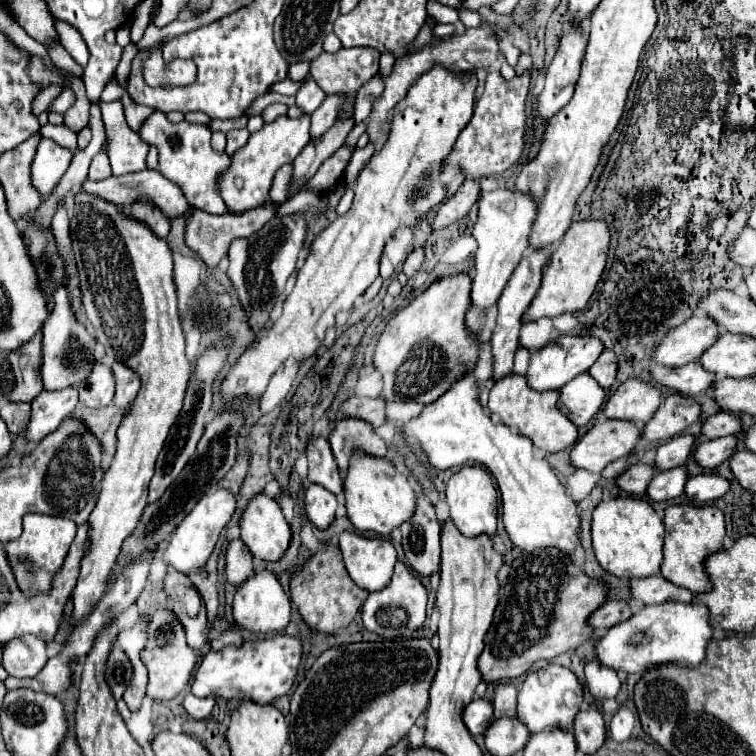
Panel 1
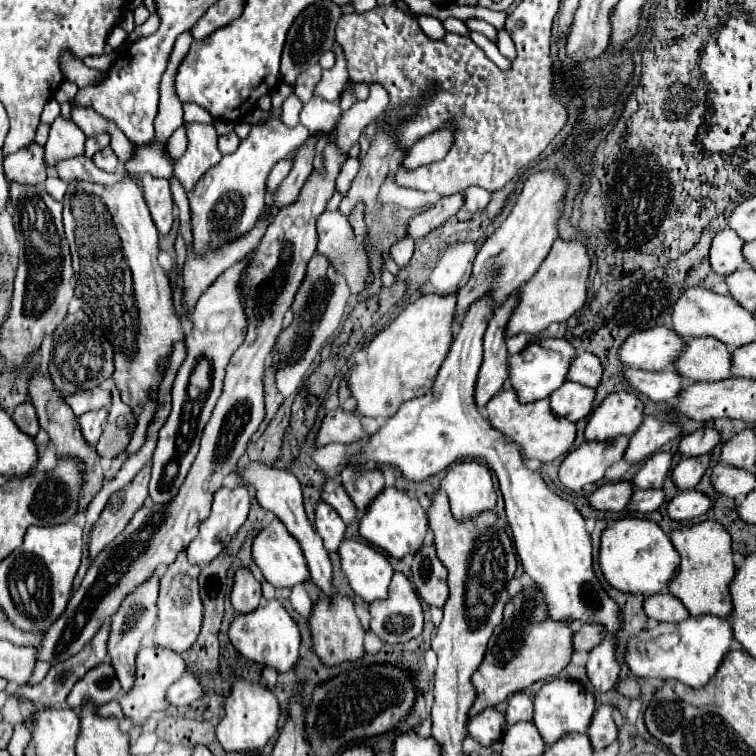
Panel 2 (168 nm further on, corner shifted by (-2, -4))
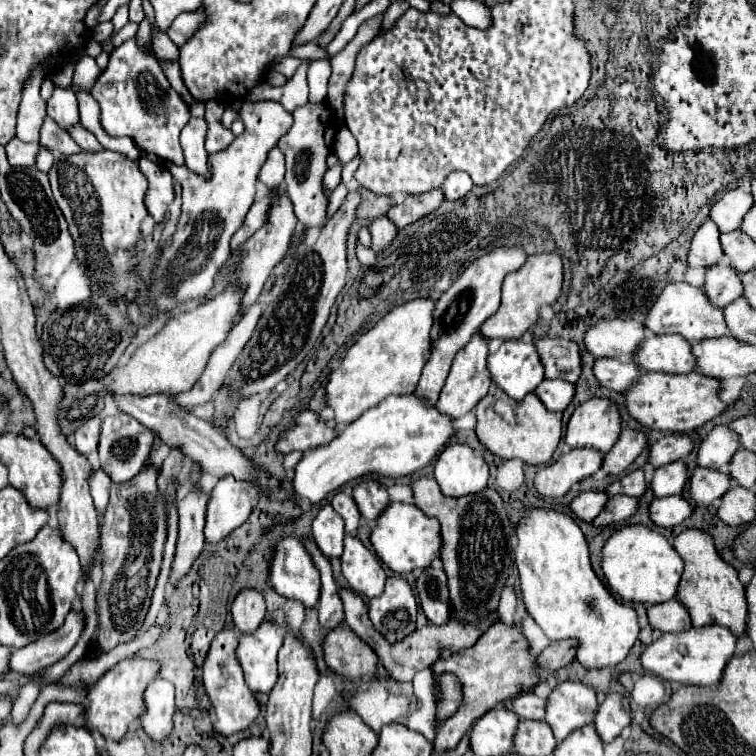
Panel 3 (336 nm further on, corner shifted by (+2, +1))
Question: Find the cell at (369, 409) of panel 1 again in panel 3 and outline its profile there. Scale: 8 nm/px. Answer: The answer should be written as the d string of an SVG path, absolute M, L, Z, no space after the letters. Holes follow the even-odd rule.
M305 410L295 418L295 426L281 436L277 450L283 454L289 454L293 450L303 452L307 450L307 446L323 446L329 444L333 438L337 438L337 430L319 420L317 412Z

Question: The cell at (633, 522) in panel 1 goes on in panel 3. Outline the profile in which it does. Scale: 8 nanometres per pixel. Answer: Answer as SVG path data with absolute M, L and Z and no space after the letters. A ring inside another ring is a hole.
M627 524L613 532L603 546L603 574L609 586L625 600L657 604L667 602L677 594L677 584L683 572L683 560L675 548L657 532L643 524Z

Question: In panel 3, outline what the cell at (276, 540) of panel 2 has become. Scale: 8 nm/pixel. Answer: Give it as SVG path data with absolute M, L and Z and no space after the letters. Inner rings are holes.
M283 536L273 550L269 564L269 582L285 598L301 600L315 608L319 600L319 574L309 552L295 536Z

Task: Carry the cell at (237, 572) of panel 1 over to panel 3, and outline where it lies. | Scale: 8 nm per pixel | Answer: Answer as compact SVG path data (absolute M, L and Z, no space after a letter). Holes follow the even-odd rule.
M243 588L233 600L231 616L239 632L245 632L245 634L255 632L265 618L263 594L253 588Z

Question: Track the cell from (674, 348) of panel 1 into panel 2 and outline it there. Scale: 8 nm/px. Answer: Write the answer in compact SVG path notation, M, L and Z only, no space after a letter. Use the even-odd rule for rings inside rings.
M655 326L631 333L619 347L619 361L623 367L665 371L673 369L673 355L681 349L685 339L677 339L669 327Z

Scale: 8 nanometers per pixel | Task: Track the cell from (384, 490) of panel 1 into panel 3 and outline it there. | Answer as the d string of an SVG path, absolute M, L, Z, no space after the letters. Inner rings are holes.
M389 502L375 520L375 528L371 530L371 544L383 564L397 574L411 572L413 568L427 568L435 558L439 558L439 522L435 518L429 520L415 504Z

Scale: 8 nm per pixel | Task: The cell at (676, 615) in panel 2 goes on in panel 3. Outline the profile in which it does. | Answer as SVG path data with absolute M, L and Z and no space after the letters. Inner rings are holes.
M675 598L669 602L661 602L657 606L649 606L647 616L651 626L659 632L681 632L691 626L691 618L685 606Z

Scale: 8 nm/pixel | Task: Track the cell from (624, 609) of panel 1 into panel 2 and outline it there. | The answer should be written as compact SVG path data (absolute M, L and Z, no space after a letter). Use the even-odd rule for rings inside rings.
M581 625L581 629L573 635L573 651L591 651L601 643L603 637L605 631L601 631L601 627Z

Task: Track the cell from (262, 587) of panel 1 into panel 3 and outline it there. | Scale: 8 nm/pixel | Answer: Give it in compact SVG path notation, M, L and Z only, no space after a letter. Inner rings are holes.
M263 620L253 634L239 636L237 658L253 692L269 692L275 686L279 678L277 652L281 644L283 632L271 620Z

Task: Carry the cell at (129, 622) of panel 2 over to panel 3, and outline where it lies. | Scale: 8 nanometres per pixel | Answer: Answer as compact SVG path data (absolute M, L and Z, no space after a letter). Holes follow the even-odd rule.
M149 466L129 482L111 486L111 500L101 524L103 582L97 594L97 604L101 610L97 642L101 652L109 652L115 646L133 640L141 632L147 616L151 592L161 568L163 544L167 538L167 512L155 480L157 468Z

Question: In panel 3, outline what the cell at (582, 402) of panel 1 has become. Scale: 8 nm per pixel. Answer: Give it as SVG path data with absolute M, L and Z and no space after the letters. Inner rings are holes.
M543 380L535 394L553 412L563 412L573 402L573 386L561 380Z

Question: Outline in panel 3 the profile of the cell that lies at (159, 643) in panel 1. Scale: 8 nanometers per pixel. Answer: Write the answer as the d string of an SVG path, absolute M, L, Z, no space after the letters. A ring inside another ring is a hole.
M127 658L115 664L95 686L89 688L89 704L83 714L87 720L87 728L99 730L105 738L111 736L113 740L121 740L127 730L137 722L137 718L141 718L141 710L145 710L145 686L149 686L149 682L159 676L159 670L161 664L157 660L145 658Z

